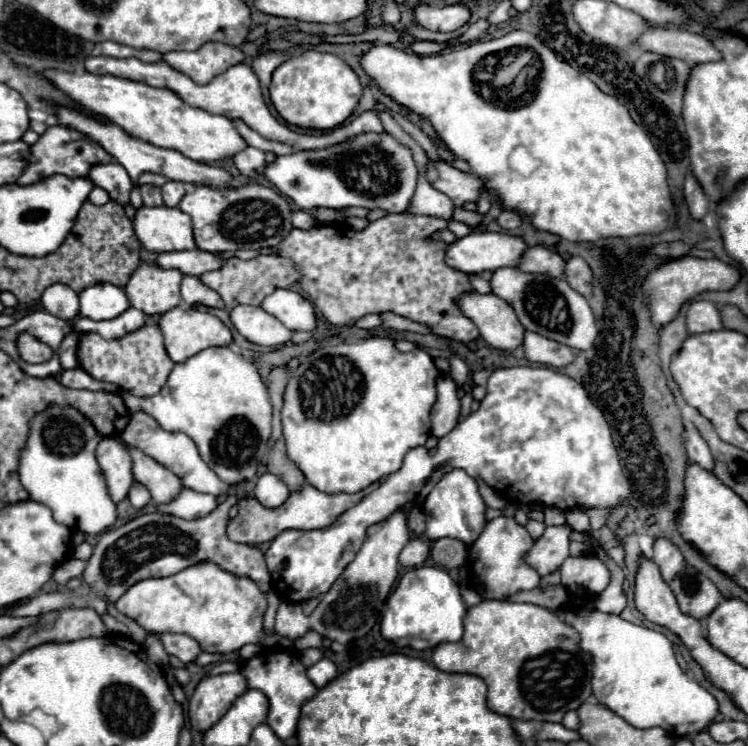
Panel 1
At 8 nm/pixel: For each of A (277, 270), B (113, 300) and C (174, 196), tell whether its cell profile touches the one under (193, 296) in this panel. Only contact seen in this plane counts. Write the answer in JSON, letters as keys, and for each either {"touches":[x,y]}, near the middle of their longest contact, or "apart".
{"A":{"touches":[212,290]},"B":"apart","C":"apart"}

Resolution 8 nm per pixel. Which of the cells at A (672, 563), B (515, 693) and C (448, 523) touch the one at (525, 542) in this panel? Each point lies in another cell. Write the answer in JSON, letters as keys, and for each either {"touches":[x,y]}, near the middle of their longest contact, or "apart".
{"A":"apart","B":{"touches":[494,599]},"C":{"touches":[479,533]}}

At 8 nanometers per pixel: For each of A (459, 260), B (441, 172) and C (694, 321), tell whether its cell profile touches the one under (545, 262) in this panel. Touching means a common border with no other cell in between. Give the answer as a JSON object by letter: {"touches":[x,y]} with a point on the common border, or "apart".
{"A":{"touches":[522,256]},"B":"apart","C":"apart"}

